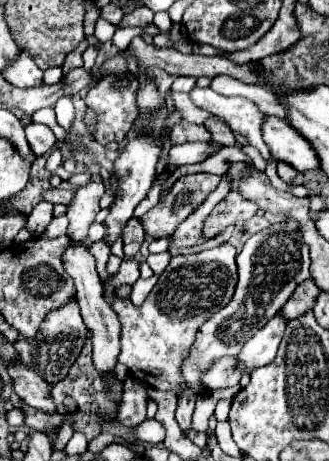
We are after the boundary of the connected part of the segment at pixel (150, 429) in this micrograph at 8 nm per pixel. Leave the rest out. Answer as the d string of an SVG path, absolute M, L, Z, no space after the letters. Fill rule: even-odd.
M155 419L143 421L137 429L133 429L133 433L137 435L137 441L151 443L151 445L159 445L165 439L165 427Z

